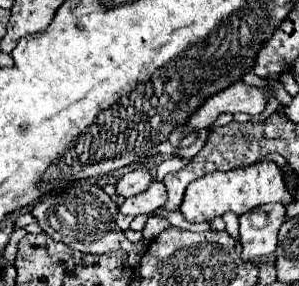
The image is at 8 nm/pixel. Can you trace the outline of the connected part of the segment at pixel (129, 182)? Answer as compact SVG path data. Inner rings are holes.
M137 167L129 173L125 173L119 181L117 181L117 193L121 193L123 197L133 197L133 195L139 195L143 193L149 185L151 185L153 177L151 177L151 171L143 169L143 167Z

